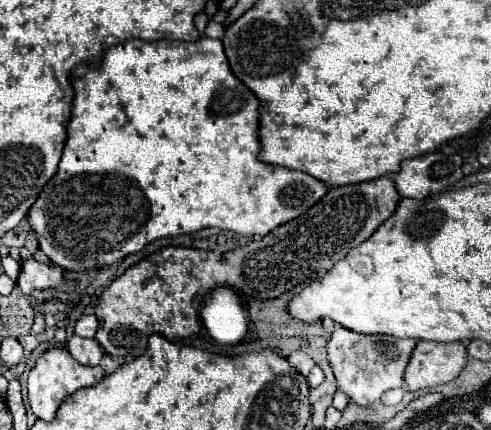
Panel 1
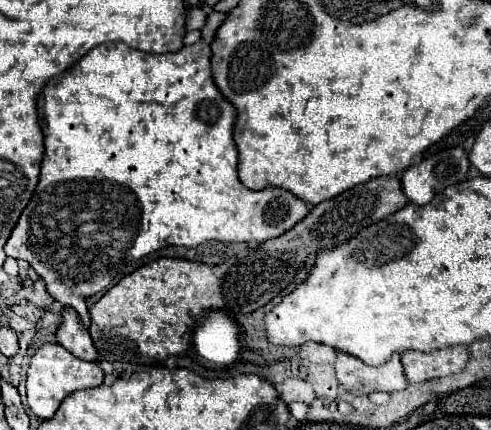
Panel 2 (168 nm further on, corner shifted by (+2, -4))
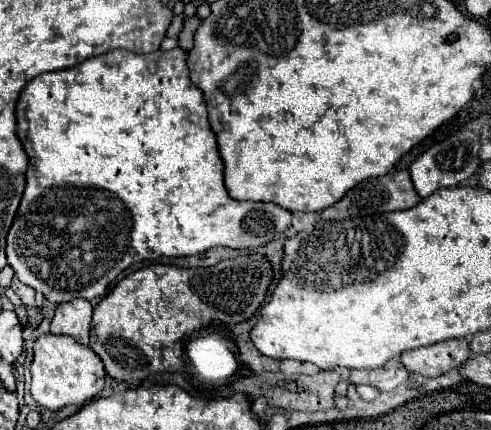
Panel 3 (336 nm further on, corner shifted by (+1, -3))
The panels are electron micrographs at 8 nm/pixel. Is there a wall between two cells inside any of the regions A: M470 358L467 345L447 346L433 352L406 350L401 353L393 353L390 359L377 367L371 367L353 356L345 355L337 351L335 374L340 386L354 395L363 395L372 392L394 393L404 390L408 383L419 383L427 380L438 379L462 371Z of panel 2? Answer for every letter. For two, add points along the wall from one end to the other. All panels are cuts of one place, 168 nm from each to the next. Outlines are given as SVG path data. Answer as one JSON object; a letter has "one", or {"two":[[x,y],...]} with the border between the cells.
{"A":{"two":[[401,353],[401,366],[409,382]]}}

